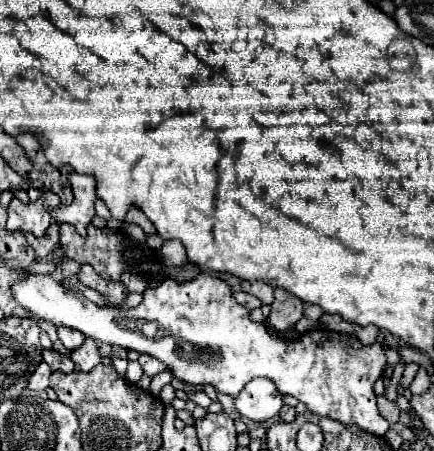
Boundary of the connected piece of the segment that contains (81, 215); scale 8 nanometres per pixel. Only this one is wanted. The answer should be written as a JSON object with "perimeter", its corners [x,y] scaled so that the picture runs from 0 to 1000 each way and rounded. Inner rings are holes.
{"perimeter":[[[168,386],[159,390],[159,408],[168,417],[168,452],[159,457],[136,457],[127,470],[122,470],[122,488],[131,492],[150,492],[150,497],[164,497],[187,523],[196,523],[196,510],[200,501],[210,497],[210,483],[219,479],[219,461],[214,461],[214,448],[219,448],[219,421],[200,417],[196,412],[196,399],[200,404],[219,404],[210,390],[191,390],[191,386]]]}

